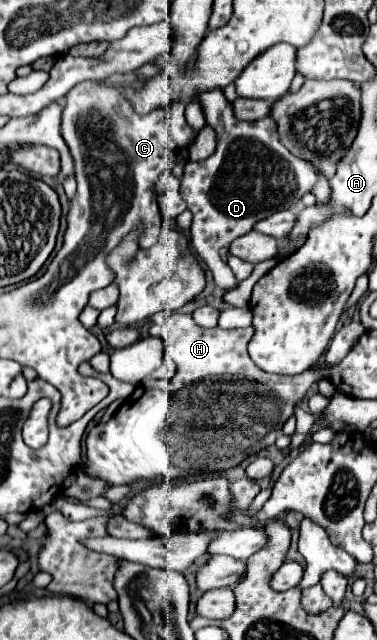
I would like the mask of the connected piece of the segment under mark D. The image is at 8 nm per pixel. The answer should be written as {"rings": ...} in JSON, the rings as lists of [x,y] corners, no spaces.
{"rings":[[[211,89],[195,97],[201,105],[207,125],[217,133],[217,149],[203,161],[189,161],[181,177],[181,197],[187,209],[193,213],[191,245],[197,255],[209,265],[215,277],[215,285],[221,289],[233,289],[237,285],[233,271],[221,261],[219,249],[231,245],[233,239],[249,233],[251,227],[281,211],[293,207],[305,193],[317,183],[317,171],[311,163],[295,157],[287,147],[279,143],[277,127],[271,119],[241,121],[233,117],[233,107],[225,99],[223,89]]]}

